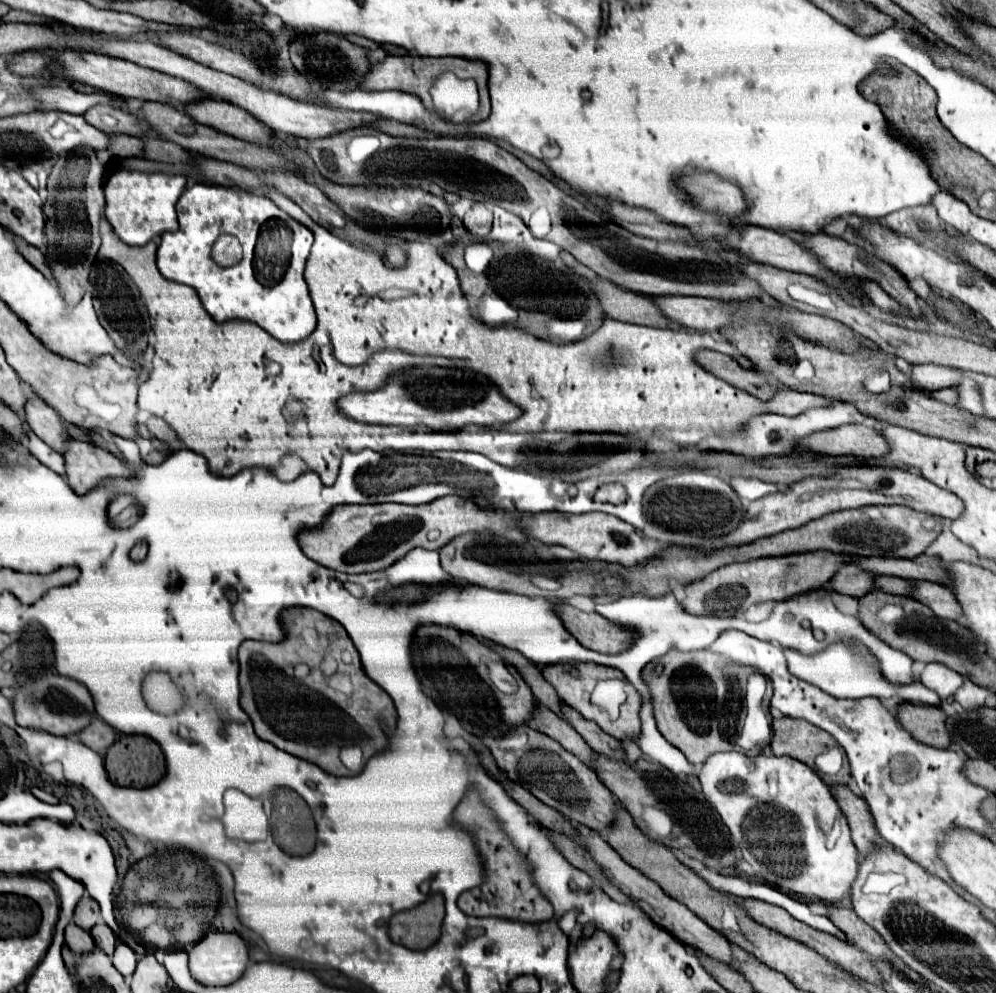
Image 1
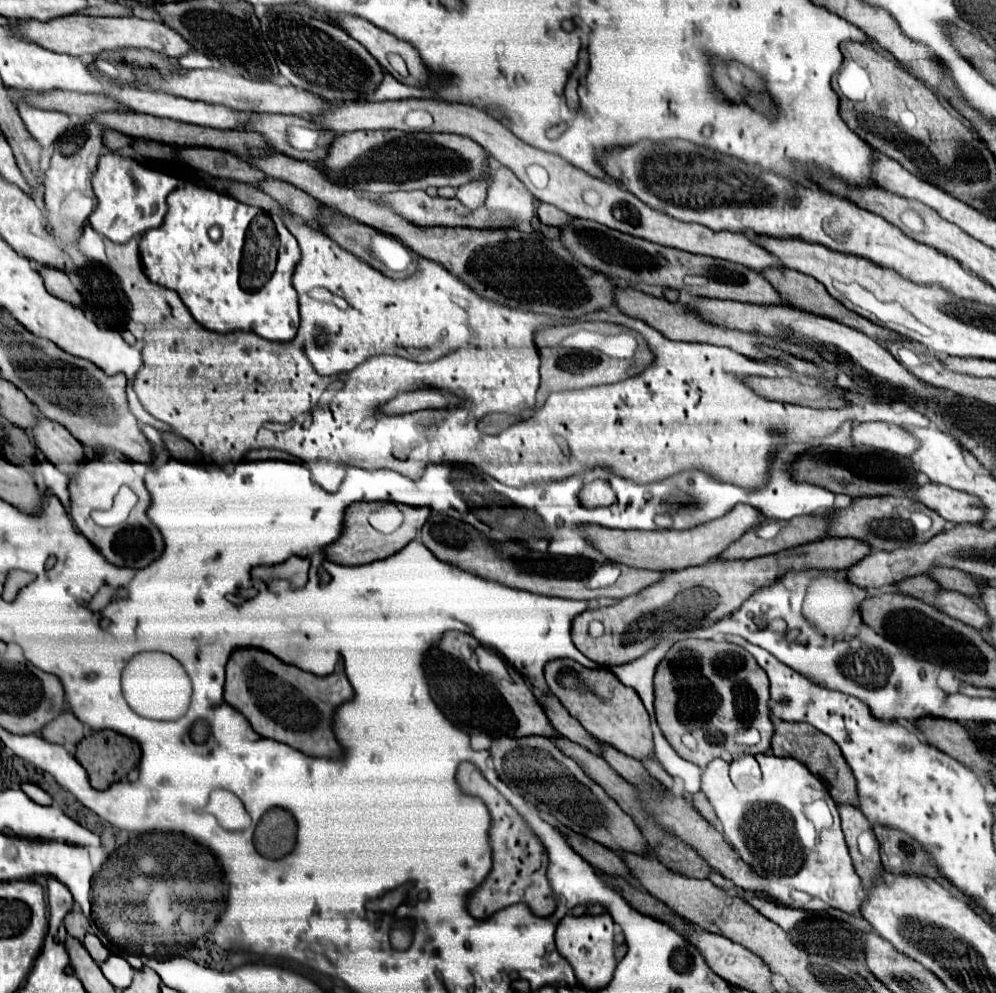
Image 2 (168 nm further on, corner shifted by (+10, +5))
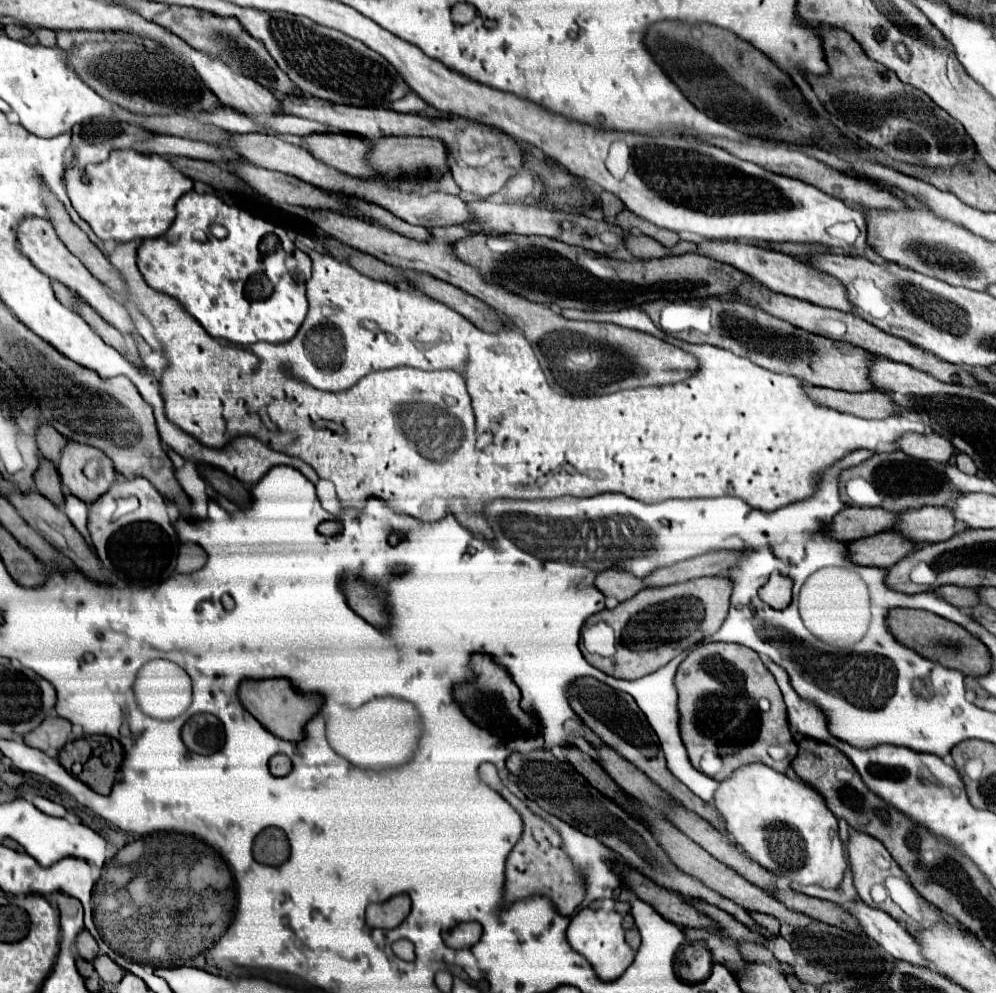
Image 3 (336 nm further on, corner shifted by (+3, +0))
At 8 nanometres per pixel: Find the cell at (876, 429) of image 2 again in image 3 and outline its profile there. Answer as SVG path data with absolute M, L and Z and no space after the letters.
M904 434L898 440L898 448L912 456L912 458L924 458L924 460L932 460L932 462L948 462L956 448L952 446L952 442L940 434Z

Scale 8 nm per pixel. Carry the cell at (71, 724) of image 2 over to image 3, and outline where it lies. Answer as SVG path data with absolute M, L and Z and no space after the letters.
M44 718L44 722L40 722L40 726L32 732L28 732L24 736L24 744L32 746L32 748L38 748L40 752L48 754L48 756L56 756L62 746L68 742L68 736L70 736L70 728L72 724L64 718Z

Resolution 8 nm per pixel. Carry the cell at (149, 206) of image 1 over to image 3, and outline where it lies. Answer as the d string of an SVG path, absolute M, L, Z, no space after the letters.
M112 150L112 154L108 156L106 162L100 162L100 164L94 164L94 166L86 166L86 168L78 168L78 166L72 162L72 164L66 166L66 170L64 170L64 184L66 184L68 198L70 198L72 206L76 208L76 212L80 214L80 218L90 224L90 228L94 230L94 234L96 234L98 238L102 238L102 240L116 240L116 242L130 242L132 238L134 238L134 240L146 240L146 238L158 238L158 236L162 236L162 234L170 228L170 224L174 222L174 216L176 216L176 210L174 210L176 200L178 200L182 194L186 194L186 192L192 190L192 180L190 180L188 176L184 176L178 168L174 168L168 160L164 160L164 158L158 156L158 154L138 154L138 152L134 152L134 150Z

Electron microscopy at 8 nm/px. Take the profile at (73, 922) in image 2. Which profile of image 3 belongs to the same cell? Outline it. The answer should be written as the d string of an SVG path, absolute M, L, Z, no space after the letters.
M82 930L82 932L78 934L76 948L78 948L80 958L84 958L84 960L88 960L88 962L92 962L92 960L94 960L94 958L100 954L98 944L96 944L96 940L94 940L94 938L88 934L88 930Z

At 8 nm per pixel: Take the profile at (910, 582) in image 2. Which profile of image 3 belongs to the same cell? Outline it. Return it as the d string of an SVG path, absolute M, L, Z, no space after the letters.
M940 586L936 590L936 594L940 594L942 598L946 598L950 604L958 606L958 608L972 608L980 604L980 596L976 590L972 588L962 588L962 586Z

